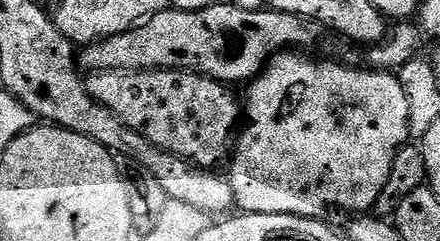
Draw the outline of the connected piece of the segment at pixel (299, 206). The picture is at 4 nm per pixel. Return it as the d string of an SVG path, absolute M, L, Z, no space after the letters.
M284 52L278 54L268 63L266 69L264 69L255 79L246 87L249 94L249 120L242 127L242 130L238 133L238 136L233 142L233 153L230 155L229 163L231 162L231 174L229 173L229 181L233 192L235 193L235 203L238 209L244 214L296 214L302 218L318 218L320 220L326 219L327 206L331 210L355 210L351 212L367 212L374 207L375 202L381 196L381 192L385 188L385 180L389 180L389 168L393 168L393 160L397 156L397 152L403 146L408 145L409 135L411 129L409 128L409 100L405 96L405 88L401 88L398 77L394 73L386 70L377 70L374 68L362 68L358 70L355 66L338 66L335 62L318 62L315 58L306 58L306 53L303 52Z

